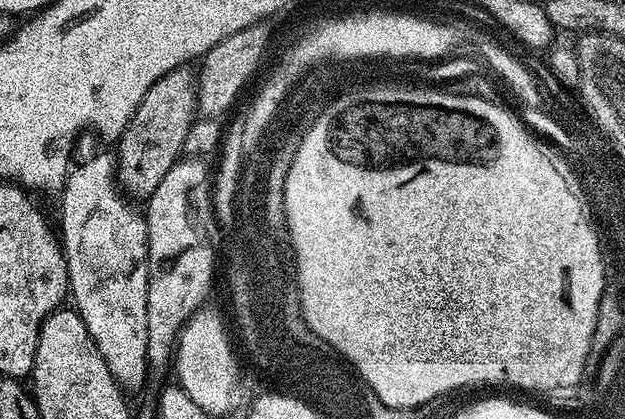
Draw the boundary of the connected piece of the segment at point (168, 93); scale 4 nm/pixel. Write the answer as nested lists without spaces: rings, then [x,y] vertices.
[[[179,66],[152,85],[118,138],[116,180],[132,198],[145,201],[151,197],[158,183],[182,154],[185,136],[197,113],[197,79],[194,72],[189,70],[188,66]]]

